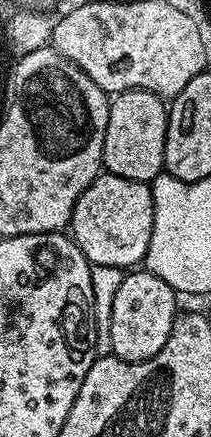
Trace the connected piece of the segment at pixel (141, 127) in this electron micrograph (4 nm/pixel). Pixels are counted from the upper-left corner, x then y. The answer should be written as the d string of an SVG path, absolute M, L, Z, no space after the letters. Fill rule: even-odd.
M123 90L113 95L110 111L105 115L108 128L104 136L102 164L109 173L153 183L166 165L166 133L170 124L168 106L163 95L151 90Z

